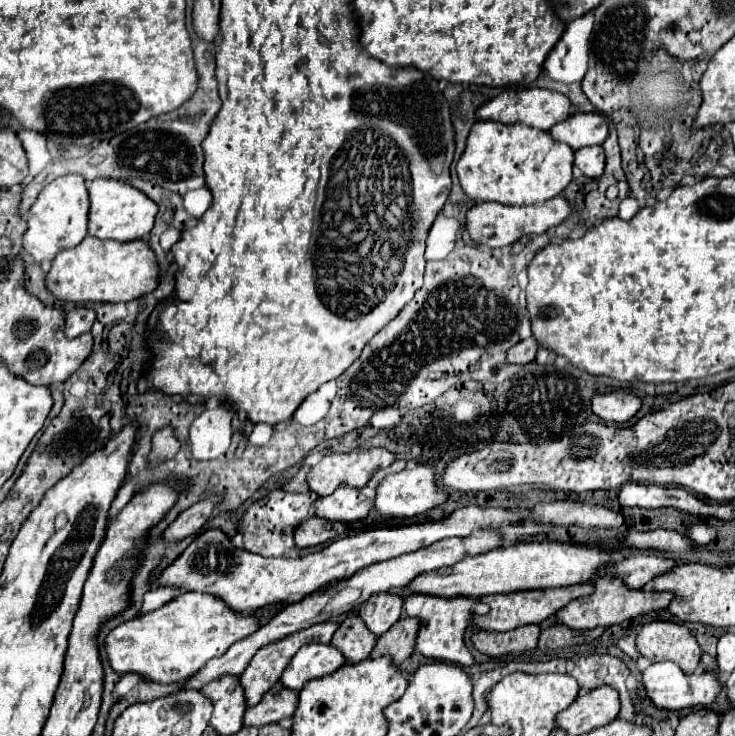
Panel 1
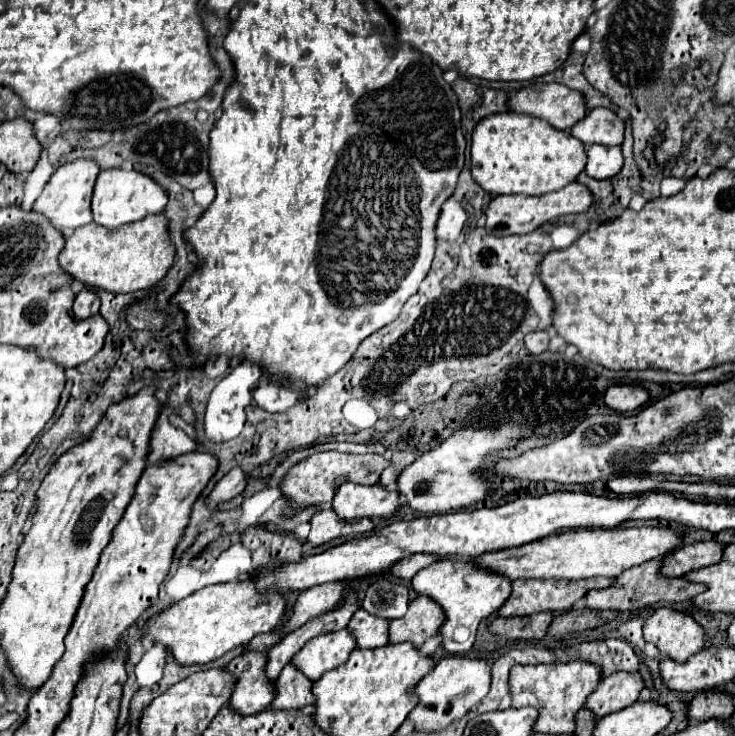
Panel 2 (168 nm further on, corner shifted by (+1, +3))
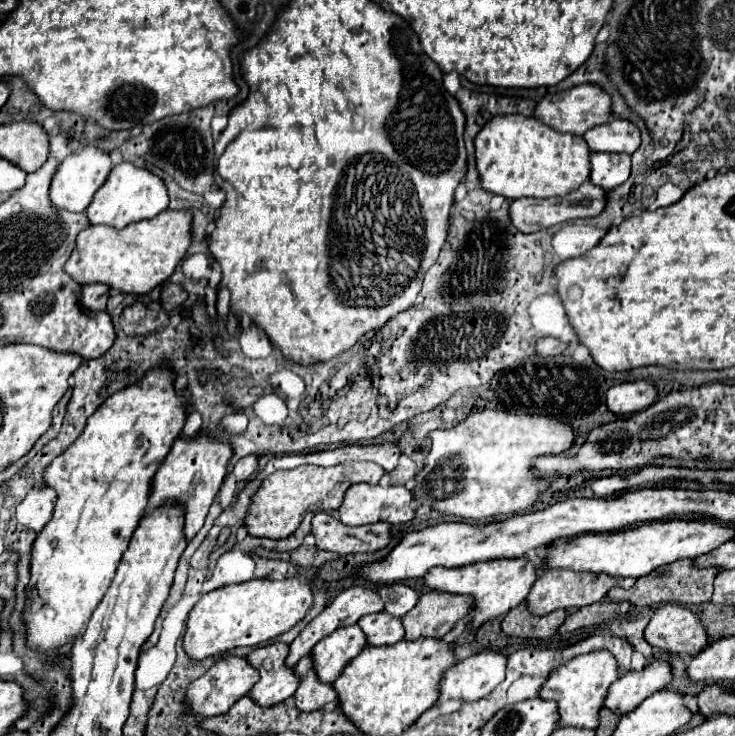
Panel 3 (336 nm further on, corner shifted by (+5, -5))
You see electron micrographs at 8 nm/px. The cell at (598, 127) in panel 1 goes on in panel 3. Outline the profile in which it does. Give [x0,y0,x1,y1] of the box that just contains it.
[584,119,640,155]

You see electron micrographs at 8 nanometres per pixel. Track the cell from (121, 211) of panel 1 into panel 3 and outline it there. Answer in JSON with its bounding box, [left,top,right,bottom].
[86,163,168,229]

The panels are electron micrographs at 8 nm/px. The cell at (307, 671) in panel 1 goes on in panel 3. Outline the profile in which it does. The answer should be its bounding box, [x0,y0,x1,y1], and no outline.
[312,625,366,681]

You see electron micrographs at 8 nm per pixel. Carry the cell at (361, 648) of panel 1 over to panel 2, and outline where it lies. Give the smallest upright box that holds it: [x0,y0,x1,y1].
[348,609,388,649]

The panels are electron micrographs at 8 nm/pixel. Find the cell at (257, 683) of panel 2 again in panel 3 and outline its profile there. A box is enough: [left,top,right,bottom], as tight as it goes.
[248,643,300,707]

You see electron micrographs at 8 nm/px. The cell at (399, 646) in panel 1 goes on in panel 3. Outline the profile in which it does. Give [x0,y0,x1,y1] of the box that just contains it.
[402,591,472,639]

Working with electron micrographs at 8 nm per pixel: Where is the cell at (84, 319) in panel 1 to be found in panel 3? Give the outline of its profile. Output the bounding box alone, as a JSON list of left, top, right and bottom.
[82,283,110,311]

